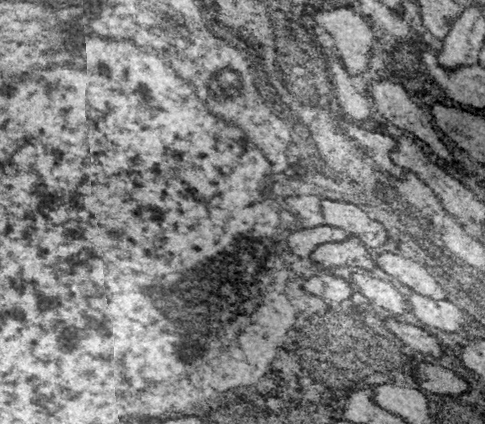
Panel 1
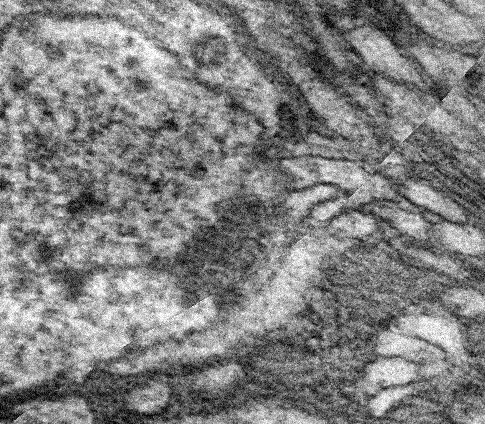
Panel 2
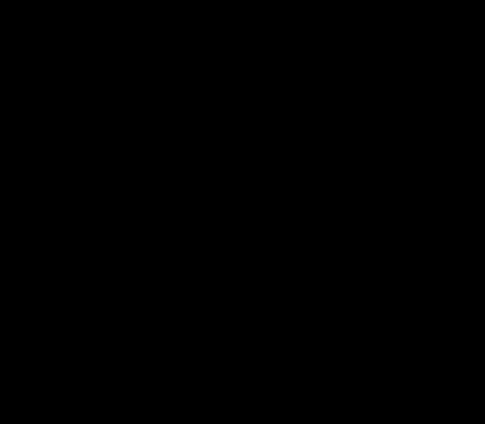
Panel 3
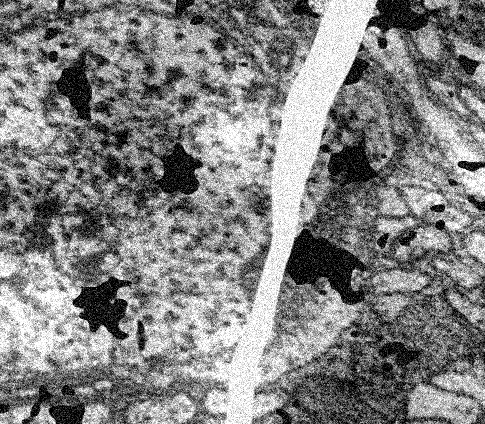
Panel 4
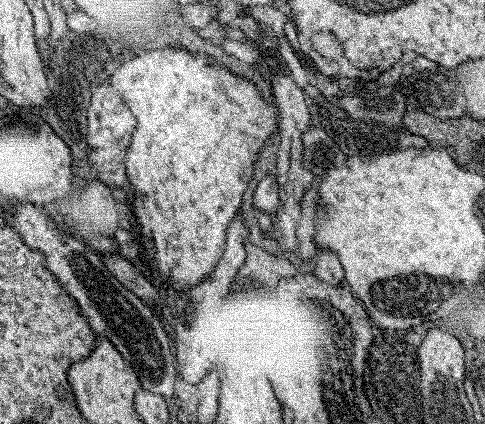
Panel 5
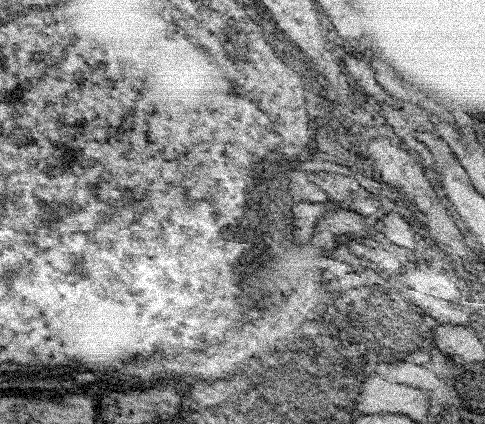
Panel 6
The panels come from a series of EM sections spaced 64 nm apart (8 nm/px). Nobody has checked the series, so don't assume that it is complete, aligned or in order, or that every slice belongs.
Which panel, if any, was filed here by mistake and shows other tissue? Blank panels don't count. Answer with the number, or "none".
5

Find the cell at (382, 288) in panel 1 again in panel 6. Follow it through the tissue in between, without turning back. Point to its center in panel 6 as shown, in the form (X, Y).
(380, 258)

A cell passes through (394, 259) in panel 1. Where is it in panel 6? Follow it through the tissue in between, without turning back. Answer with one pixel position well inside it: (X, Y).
(394, 228)

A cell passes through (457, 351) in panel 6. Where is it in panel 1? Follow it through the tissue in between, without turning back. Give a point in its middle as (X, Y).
(433, 380)

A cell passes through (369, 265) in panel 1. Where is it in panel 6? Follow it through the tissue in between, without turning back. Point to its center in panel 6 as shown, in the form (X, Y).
(330, 228)

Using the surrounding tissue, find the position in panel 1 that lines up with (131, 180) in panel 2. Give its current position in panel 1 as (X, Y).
(133, 205)

